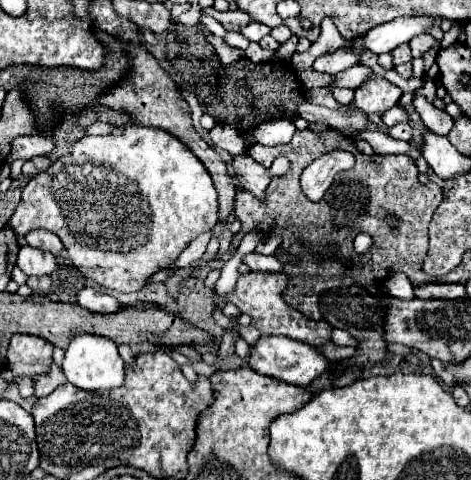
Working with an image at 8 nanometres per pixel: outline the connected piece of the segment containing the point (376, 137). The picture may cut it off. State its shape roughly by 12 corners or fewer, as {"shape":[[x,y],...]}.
{"shape":[[376,129],[354,131],[350,139],[364,139],[376,153],[402,153],[412,159],[420,151]]}

